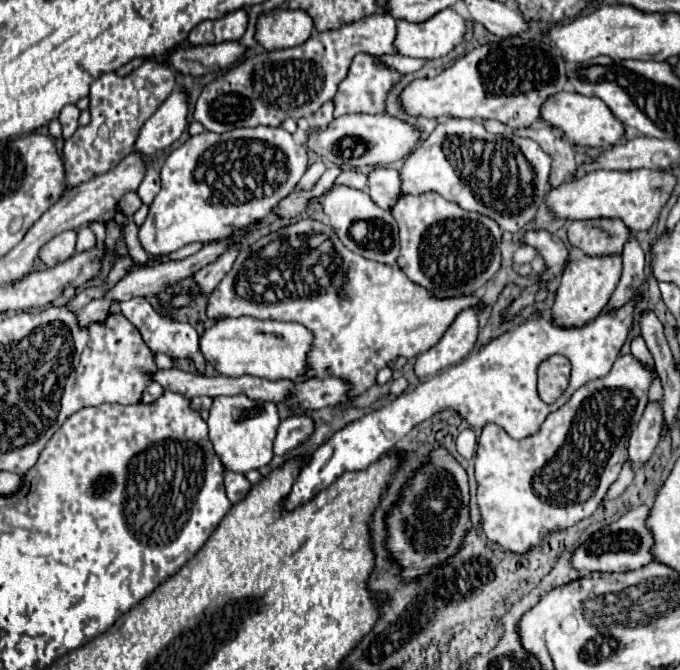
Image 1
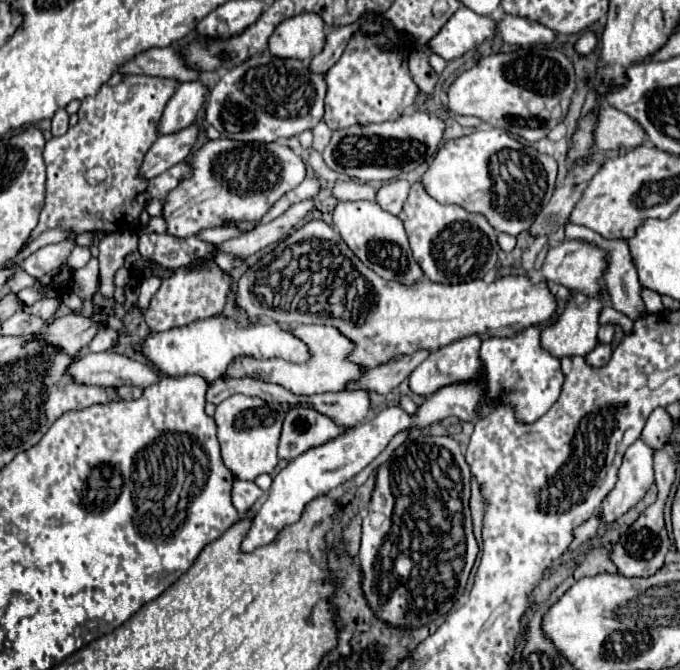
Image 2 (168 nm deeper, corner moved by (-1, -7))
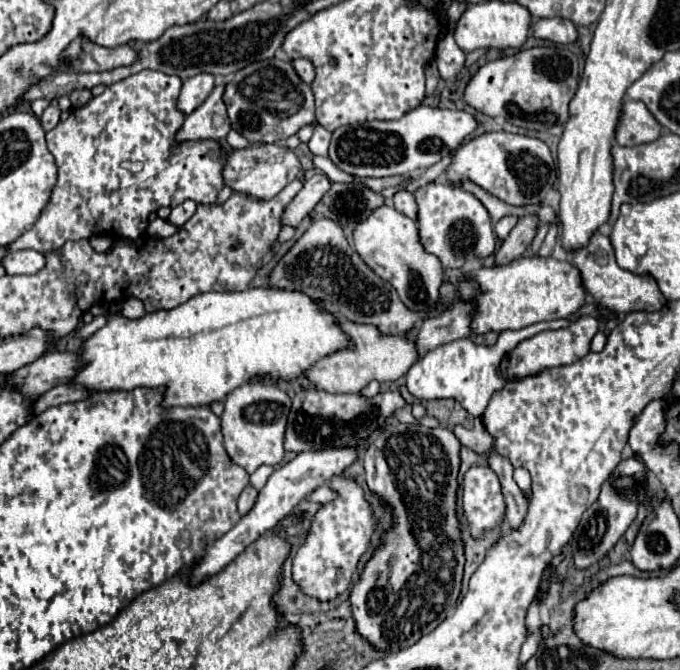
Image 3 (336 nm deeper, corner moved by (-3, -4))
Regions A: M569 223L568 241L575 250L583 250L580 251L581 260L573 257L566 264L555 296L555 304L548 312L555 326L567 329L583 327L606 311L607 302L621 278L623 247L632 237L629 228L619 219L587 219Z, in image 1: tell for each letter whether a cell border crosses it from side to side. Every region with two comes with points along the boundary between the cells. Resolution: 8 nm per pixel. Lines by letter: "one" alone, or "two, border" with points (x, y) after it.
A: two, border (581, 254), (601, 255), (621, 256)

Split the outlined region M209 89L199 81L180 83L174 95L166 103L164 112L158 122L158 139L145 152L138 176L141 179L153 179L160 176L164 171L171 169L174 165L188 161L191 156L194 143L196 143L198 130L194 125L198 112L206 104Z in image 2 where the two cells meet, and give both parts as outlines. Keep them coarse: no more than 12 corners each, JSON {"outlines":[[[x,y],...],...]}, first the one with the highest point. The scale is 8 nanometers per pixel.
{"outlines":[[[180,83],[162,112],[159,135],[191,127],[209,89]],[[194,124],[159,135],[145,152],[138,176],[153,179],[188,161]]]}

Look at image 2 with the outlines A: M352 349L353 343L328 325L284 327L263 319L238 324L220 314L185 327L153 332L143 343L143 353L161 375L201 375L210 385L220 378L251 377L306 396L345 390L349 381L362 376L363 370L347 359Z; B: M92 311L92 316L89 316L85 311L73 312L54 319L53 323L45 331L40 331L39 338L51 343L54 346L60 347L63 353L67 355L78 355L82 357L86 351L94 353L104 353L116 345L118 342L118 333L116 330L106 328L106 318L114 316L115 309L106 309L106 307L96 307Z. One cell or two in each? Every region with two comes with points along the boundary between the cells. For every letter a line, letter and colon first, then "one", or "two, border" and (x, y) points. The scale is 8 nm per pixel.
A: two, border (284, 327), (307, 349), (308, 358), (304, 362), (241, 354), (227, 365), (223, 377)
B: two, border (105, 328), (103, 327), (89, 341), (87, 346), (83, 349), (81, 348), (76, 354)

